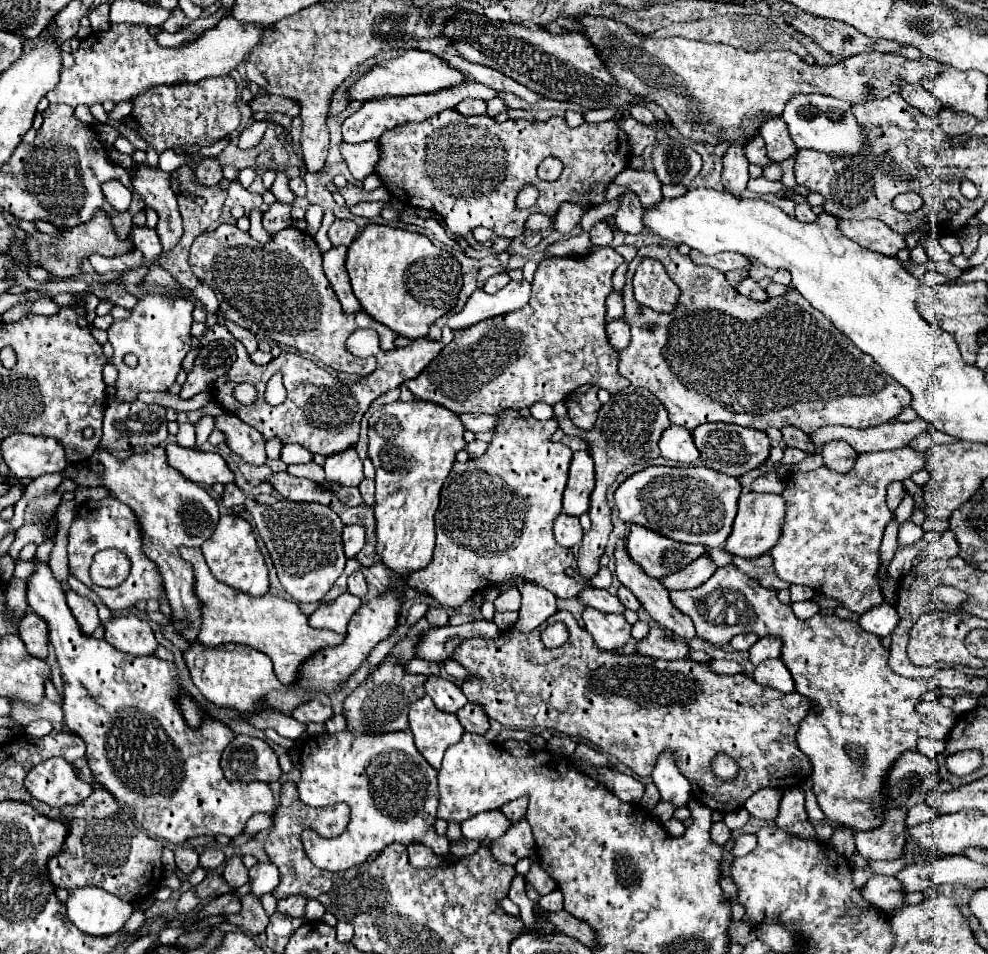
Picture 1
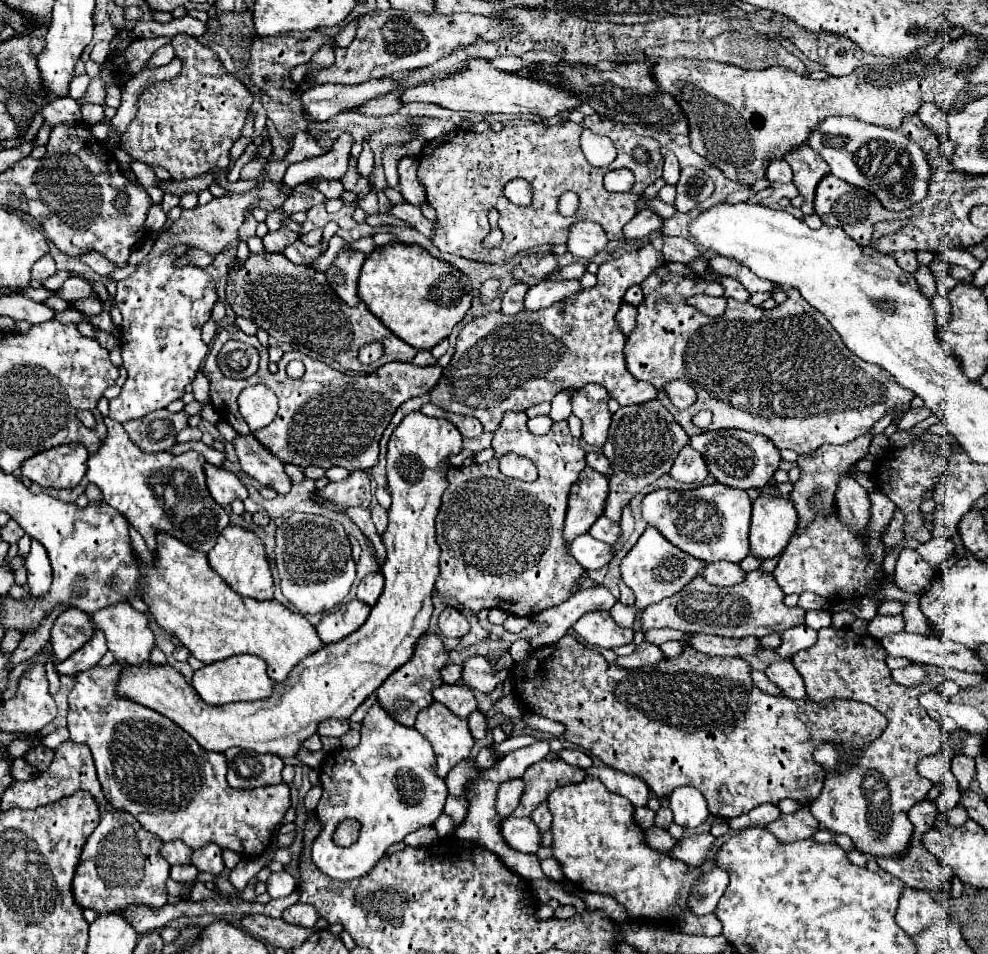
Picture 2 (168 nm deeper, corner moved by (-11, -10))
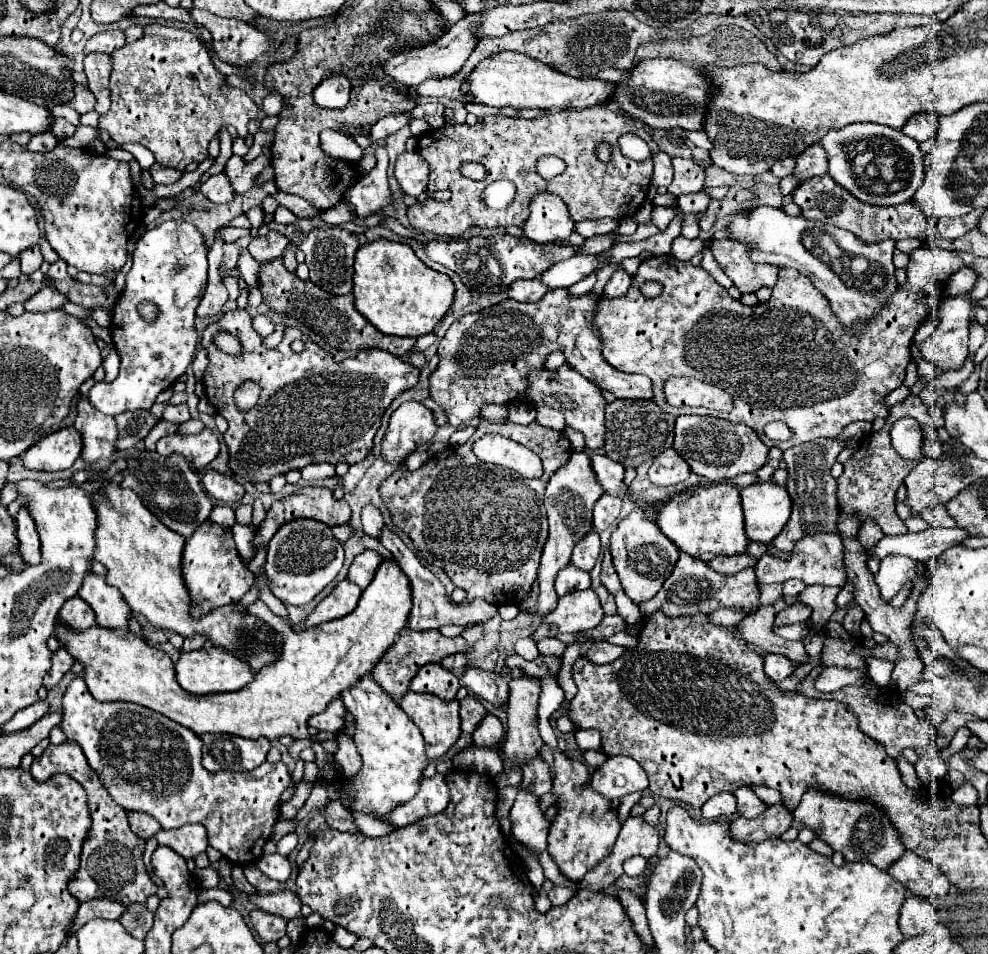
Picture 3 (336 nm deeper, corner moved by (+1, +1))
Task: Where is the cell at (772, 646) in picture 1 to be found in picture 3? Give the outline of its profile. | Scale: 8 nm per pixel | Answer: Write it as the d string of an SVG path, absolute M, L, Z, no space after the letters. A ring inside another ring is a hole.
M793 602L789 608L781 610L781 612L775 616L775 626L805 622L809 616L811 616L811 606L807 606L807 604L803 604L803 602Z

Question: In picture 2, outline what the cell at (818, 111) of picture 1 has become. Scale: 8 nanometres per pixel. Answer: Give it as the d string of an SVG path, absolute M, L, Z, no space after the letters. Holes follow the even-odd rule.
M825 117L821 125L809 135L807 145L817 151L827 165L831 167L831 173L855 187L863 187L877 195L877 199L887 207L895 211L903 211L911 207L913 203L921 201L927 195L927 183L931 177L929 163L925 161L923 151L913 141L905 139L901 133L893 133L893 129L881 129L877 125L869 125L865 121L857 121L857 117Z

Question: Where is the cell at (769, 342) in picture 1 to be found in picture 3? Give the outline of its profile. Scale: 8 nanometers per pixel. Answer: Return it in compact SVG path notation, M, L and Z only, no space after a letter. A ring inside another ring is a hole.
M919 246L911 252L907 266L907 280L897 288L889 302L883 306L877 318L867 322L861 336L851 336L849 330L841 330L841 322L833 318L829 310L829 300L805 278L805 274L789 268L781 268L779 280L773 286L769 302L757 306L743 306L739 300L733 300L729 292L713 282L713 278L693 266L691 262L677 260L675 256L653 256L641 262L637 274L625 296L605 298L601 296L595 310L595 326L603 342L603 358L621 372L645 374L655 386L655 402L669 414L701 414L725 418L733 424L745 424L757 432L765 446L777 446L787 450L791 446L811 442L815 438L835 438L845 426L857 420L875 420L887 418L889 410L885 406L885 396L899 388L905 380L905 368L911 360L909 346L923 320L939 310L945 282L953 272L963 266L963 260L955 252ZM645 282L659 282L663 294L657 298L647 298L641 292ZM669 376L695 376L701 382L723 388L735 398L735 408L731 412L715 412L709 408L675 408L665 400L663 384ZM781 420L785 422L793 436L787 442L775 442L763 434L767 422Z

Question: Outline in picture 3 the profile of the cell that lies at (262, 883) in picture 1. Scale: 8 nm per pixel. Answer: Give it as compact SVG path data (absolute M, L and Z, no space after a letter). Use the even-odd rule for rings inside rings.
M271 854L271 856L261 856L255 866L269 878L273 880L279 880L279 882L285 882L289 876L291 876L291 862L289 858L285 856L279 856L279 854Z

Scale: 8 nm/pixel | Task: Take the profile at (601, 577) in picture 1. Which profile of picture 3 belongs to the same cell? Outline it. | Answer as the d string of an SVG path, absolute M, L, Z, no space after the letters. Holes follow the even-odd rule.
M481 420L467 444L445 448L443 452L431 456L427 464L423 464L415 472L405 472L399 468L389 478L385 478L383 484L397 484L397 516L401 516L403 510L409 510L411 514L409 524L403 526L403 532L413 540L415 550L419 550L421 558L425 558L429 564L443 568L445 574L451 578L451 582L467 592L467 600L483 598L485 602L497 606L505 602L515 604L523 600L525 594L531 590L531 584L537 578L539 558L547 542L547 512L543 506L545 486L549 478L569 460L569 456L571 456L571 444L557 430L543 428L537 422L519 426L513 422L491 424L487 420ZM487 433L510 438L537 452L537 456L543 460L543 470L545 470L543 476L529 480L517 474L483 470L481 460L471 452L471 444L479 439L479 436Z

